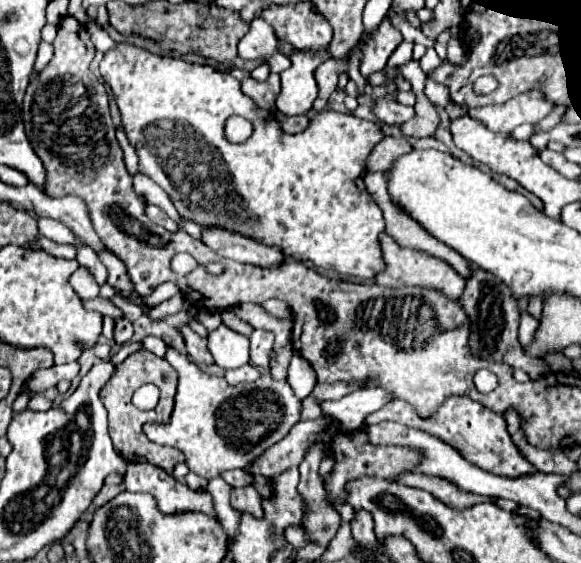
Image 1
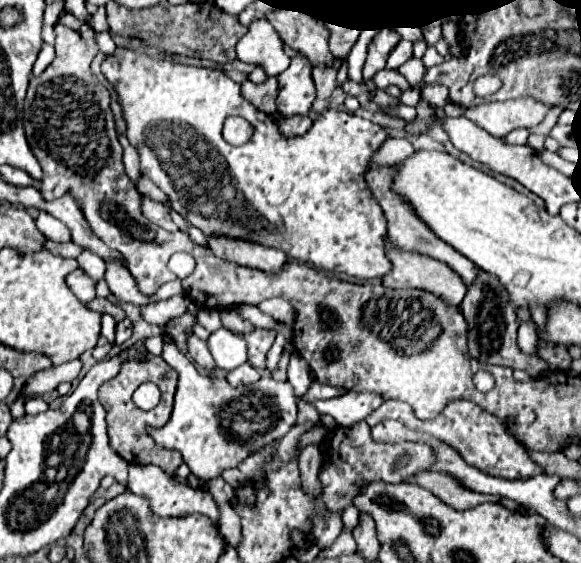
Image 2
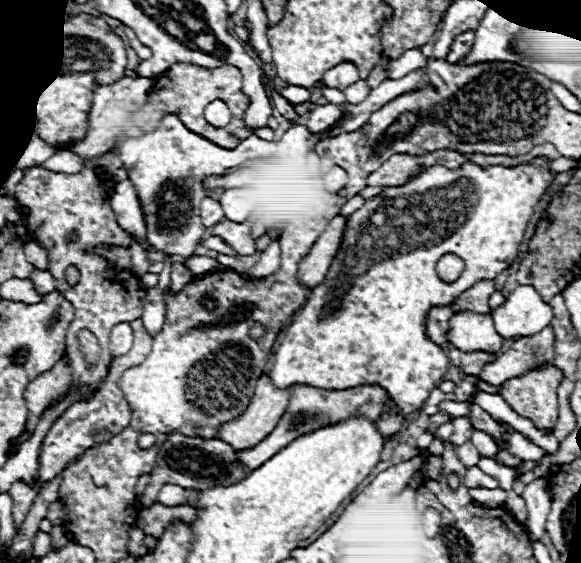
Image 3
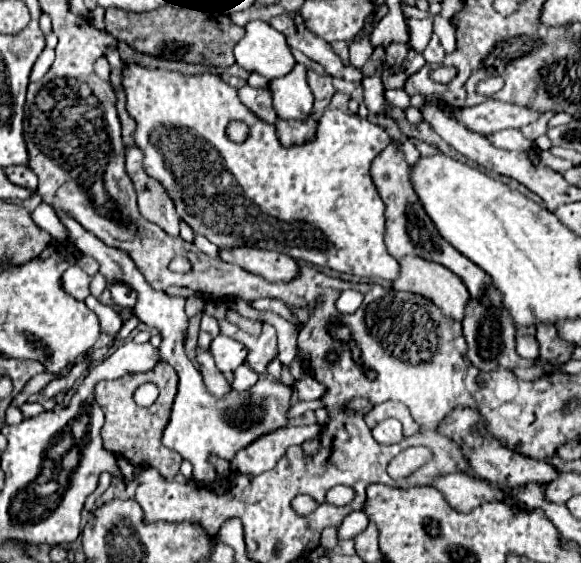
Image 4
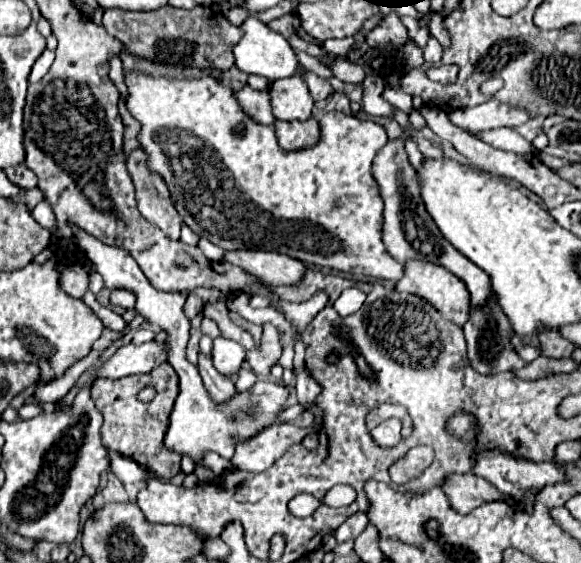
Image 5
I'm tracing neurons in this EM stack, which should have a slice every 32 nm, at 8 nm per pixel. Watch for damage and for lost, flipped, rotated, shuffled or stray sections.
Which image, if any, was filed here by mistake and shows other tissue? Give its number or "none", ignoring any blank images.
none

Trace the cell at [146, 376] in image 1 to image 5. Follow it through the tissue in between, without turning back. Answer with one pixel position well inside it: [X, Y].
[136, 428]

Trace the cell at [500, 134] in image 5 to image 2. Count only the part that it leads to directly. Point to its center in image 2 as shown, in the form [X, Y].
[517, 137]

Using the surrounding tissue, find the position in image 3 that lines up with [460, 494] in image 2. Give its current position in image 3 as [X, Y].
[42, 392]

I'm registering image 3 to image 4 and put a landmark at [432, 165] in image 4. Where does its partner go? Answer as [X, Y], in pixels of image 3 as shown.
[368, 448]

